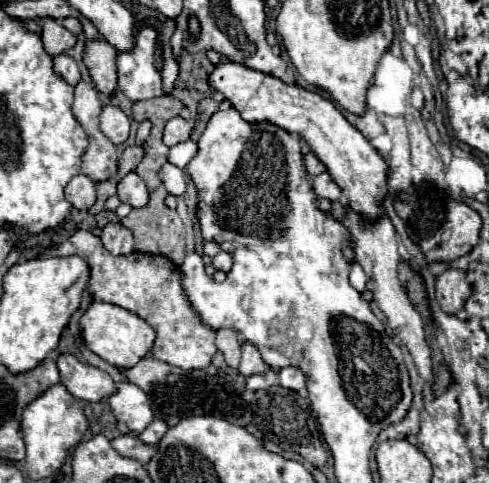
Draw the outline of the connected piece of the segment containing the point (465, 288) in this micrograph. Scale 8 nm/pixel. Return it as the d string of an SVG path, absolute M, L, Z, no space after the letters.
M448 269L436 277L436 301L448 315L456 315L464 307L470 293L472 287L468 285L464 271Z

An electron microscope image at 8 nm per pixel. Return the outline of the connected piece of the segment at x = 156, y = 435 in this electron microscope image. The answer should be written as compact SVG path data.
M154 419L138 437L140 439L162 439L166 429L168 429L168 425L162 419Z

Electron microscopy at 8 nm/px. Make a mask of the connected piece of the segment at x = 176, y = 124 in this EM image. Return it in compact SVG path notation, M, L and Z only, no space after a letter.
M174 117L166 123L166 129L164 129L164 143L168 147L180 143L180 141L186 141L190 137L190 131L192 131L192 121L186 121L182 117Z

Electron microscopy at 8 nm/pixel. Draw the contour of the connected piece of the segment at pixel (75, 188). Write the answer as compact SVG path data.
M76 175L66 185L66 199L72 207L80 211L88 211L96 201L96 183L86 175Z

